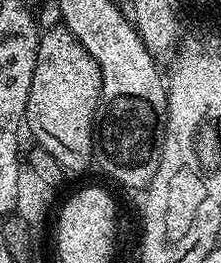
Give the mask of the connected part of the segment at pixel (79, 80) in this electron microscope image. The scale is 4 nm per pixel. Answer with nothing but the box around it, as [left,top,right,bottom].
[26,27,101,174]

